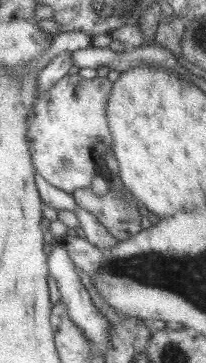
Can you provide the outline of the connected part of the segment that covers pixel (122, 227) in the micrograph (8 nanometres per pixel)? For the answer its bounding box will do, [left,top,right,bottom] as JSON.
[71,187,141,242]

